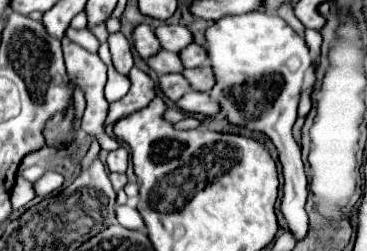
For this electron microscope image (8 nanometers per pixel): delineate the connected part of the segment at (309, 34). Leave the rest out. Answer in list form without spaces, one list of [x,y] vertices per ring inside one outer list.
[[[305,29],[305,39],[307,39],[307,47],[311,49],[311,55],[313,55],[313,67],[317,67],[319,47],[321,47],[321,33],[317,29]]]

